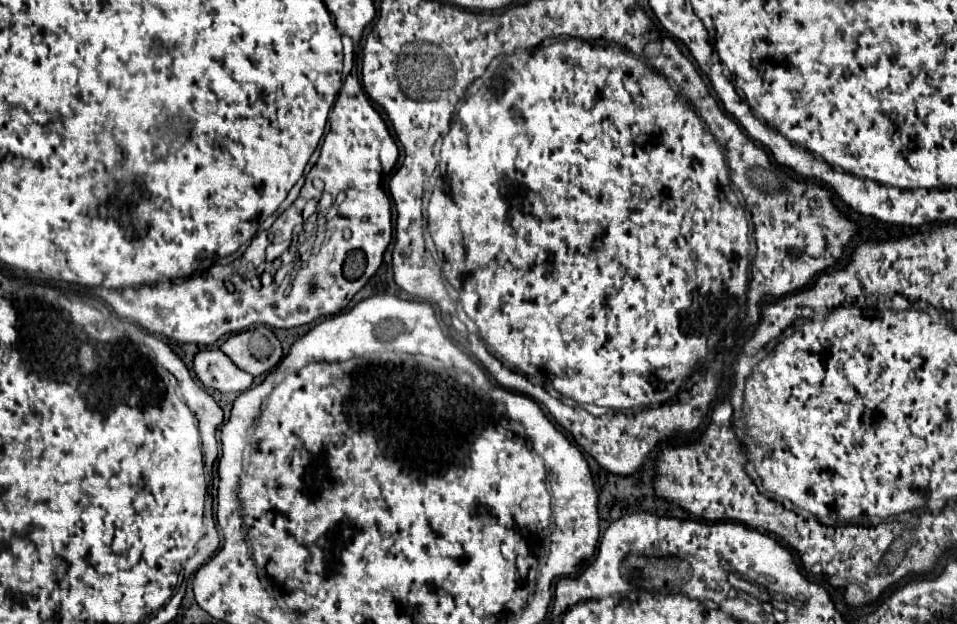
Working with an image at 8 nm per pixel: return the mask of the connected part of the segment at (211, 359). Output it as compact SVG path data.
M199 350L193 358L193 372L205 388L219 392L243 392L251 386L253 376L237 368L221 350Z

